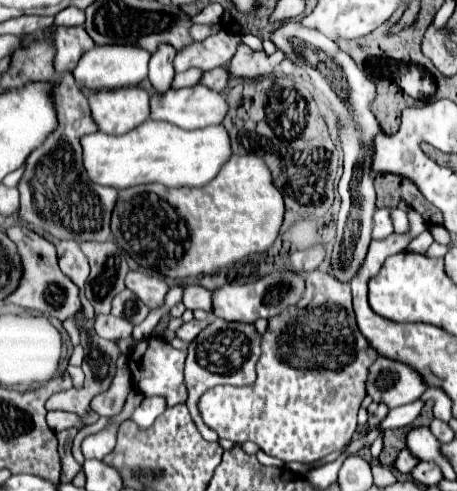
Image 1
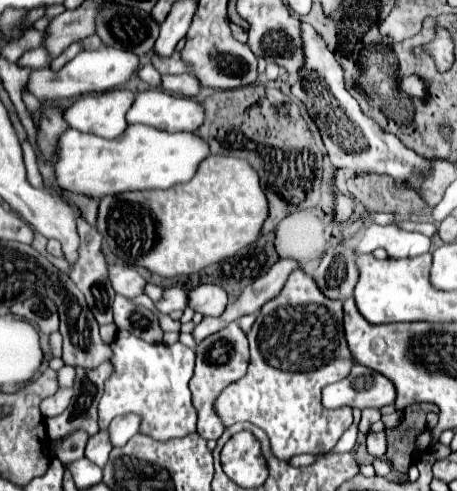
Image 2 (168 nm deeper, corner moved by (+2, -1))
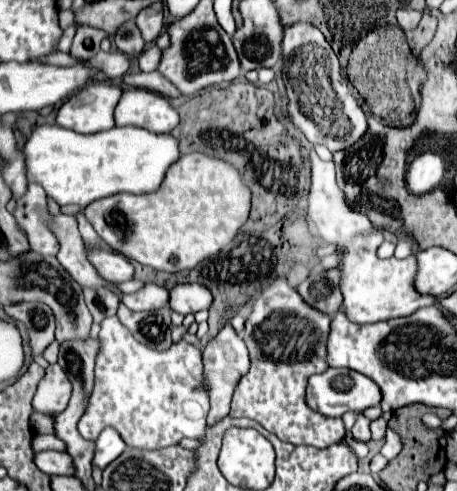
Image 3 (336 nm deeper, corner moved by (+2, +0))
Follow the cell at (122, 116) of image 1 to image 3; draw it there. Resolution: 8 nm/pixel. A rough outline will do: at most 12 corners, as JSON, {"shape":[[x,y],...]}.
{"shape":[[94,82],[72,94],[56,124],[80,134],[114,128],[122,88]]}

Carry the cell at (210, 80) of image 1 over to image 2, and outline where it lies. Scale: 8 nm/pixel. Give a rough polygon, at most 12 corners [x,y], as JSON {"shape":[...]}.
{"shape":[[166,75],[162,89],[194,97],[200,87],[192,75]]}

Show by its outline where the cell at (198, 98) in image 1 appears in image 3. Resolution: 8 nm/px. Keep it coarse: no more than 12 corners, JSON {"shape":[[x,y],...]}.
{"shape":[[124,90],[114,118],[156,134],[178,126],[178,112],[156,92]]}

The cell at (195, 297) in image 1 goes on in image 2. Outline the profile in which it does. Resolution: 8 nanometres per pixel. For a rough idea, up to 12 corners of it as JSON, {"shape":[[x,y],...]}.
{"shape":[[166,287],[154,303],[160,313],[186,309],[186,291]]}

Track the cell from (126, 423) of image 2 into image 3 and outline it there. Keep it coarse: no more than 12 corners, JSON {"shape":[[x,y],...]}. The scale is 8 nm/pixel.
{"shape":[[114,428],[96,440],[94,466],[106,468],[126,444]]}

